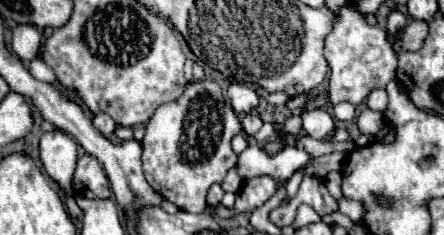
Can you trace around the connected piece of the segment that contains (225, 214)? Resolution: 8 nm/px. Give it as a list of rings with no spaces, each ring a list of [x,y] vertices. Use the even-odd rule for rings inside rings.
[[[257,176],[257,178],[249,178],[243,182],[241,190],[237,192],[237,200],[235,200],[235,208],[225,208],[225,206],[215,206],[217,214],[221,218],[231,218],[235,214],[241,212],[249,212],[259,208],[263,202],[267,202],[279,188],[279,182],[271,176]]]

